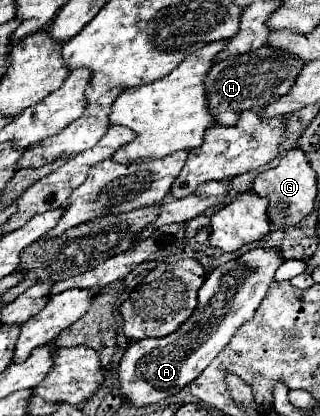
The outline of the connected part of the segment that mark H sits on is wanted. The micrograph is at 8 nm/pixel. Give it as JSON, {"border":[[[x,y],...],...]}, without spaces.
{"border":[[[263,45],[261,49],[243,53],[239,57],[217,61],[205,79],[205,89],[209,105],[215,113],[215,121],[223,125],[235,125],[243,111],[261,111],[271,101],[277,101],[283,97],[283,93],[289,93],[303,65],[303,59],[291,57],[291,53],[283,53],[283,49],[275,49],[271,45]]]}

